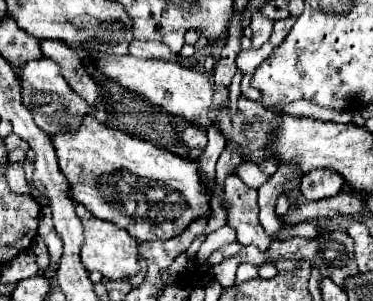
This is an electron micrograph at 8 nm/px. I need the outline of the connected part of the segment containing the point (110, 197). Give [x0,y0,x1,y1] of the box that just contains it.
[51,115,211,241]

